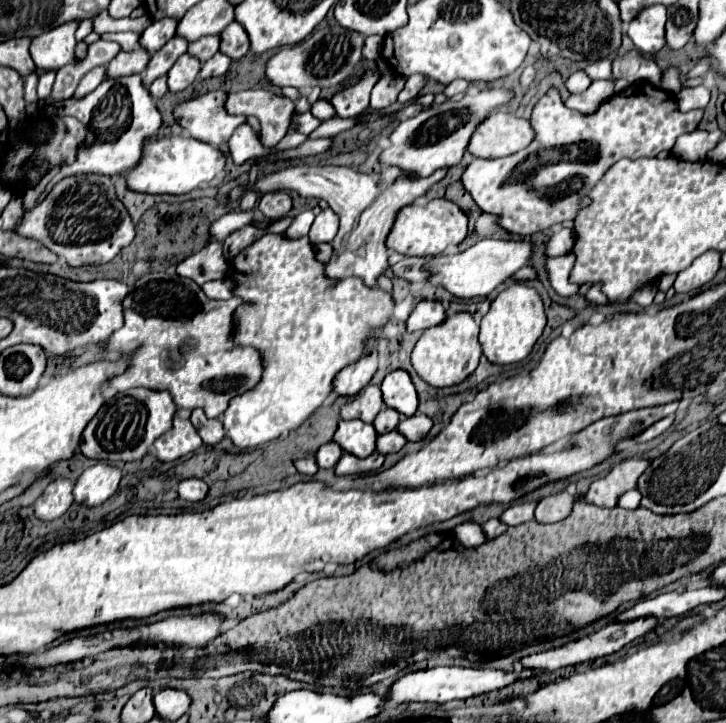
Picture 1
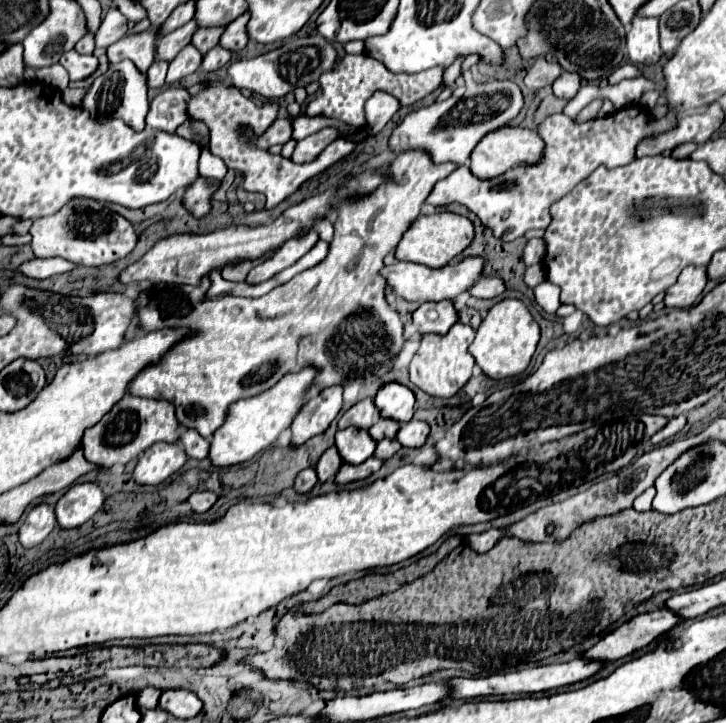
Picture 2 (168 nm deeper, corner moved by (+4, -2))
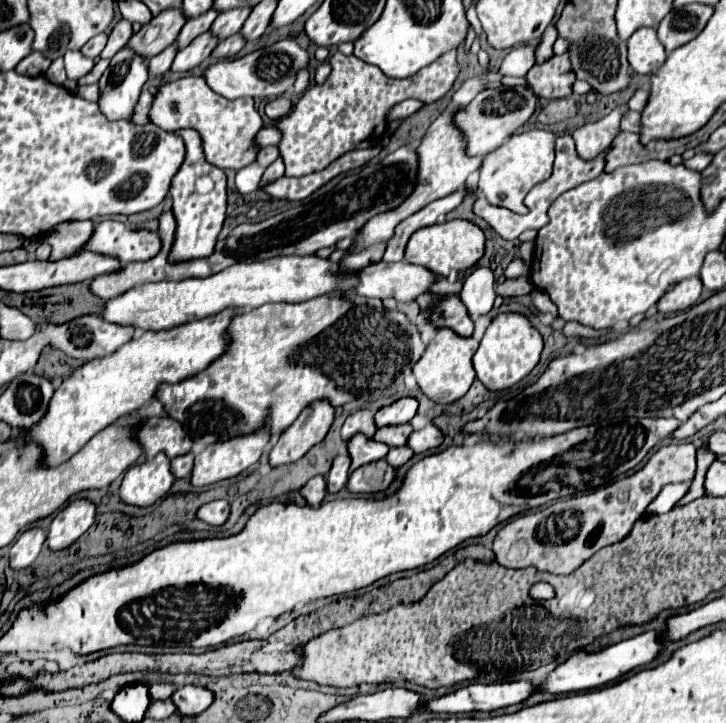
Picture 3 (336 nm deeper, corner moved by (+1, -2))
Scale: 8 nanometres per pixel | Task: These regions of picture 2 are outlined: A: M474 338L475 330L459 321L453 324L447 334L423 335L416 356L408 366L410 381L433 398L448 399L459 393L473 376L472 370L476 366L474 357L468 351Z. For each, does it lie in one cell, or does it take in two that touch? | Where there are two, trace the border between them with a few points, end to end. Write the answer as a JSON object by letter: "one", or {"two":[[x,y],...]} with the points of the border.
{"A":"one"}

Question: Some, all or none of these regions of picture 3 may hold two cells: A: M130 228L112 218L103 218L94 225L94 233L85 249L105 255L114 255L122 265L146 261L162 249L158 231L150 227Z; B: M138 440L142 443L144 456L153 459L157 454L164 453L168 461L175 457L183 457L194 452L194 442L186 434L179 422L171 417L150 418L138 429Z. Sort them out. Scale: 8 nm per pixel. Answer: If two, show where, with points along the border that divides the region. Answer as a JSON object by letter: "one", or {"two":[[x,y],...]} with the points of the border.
{"A":"one","B":"one"}

